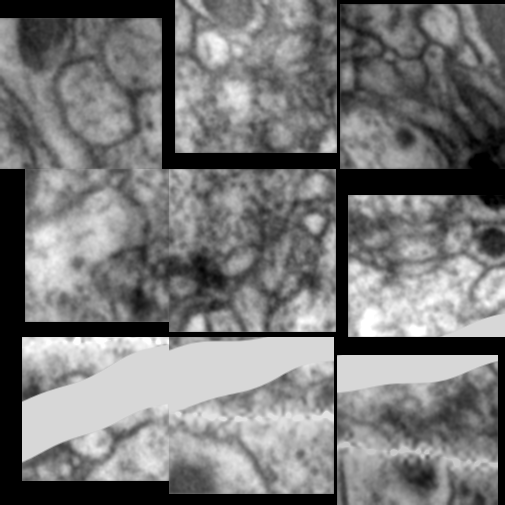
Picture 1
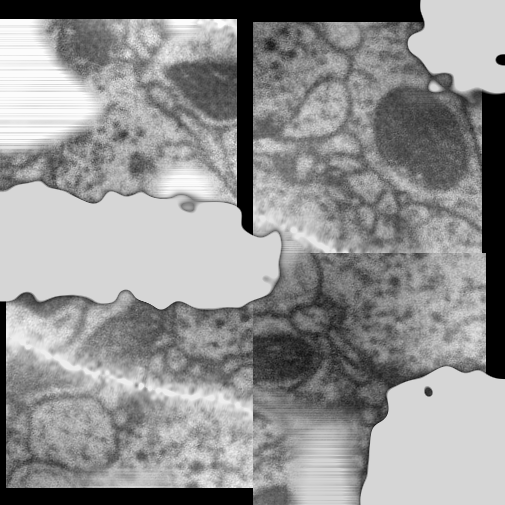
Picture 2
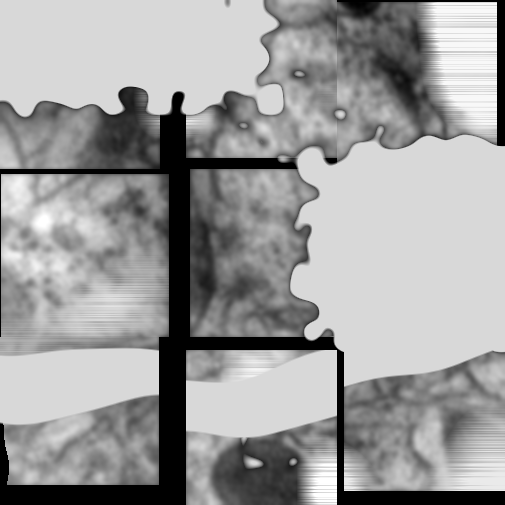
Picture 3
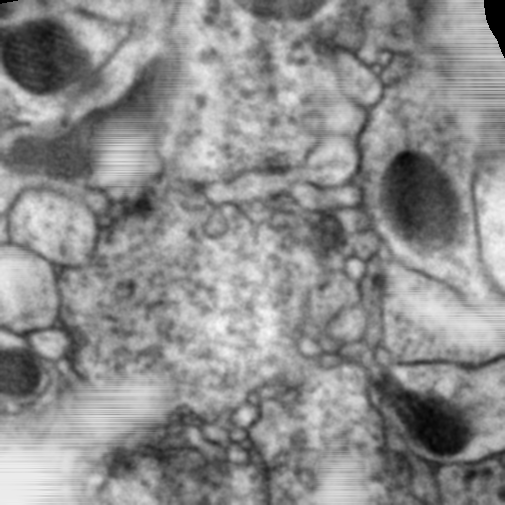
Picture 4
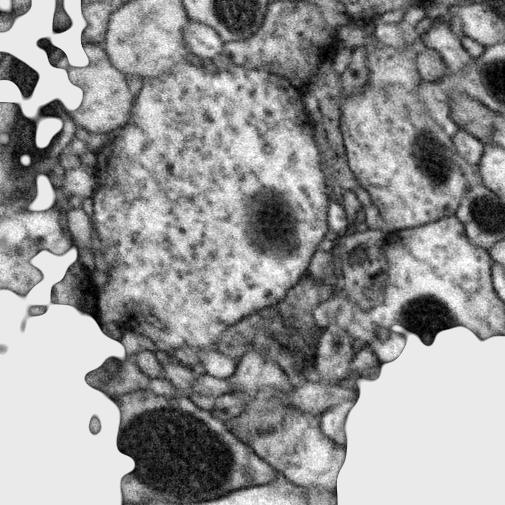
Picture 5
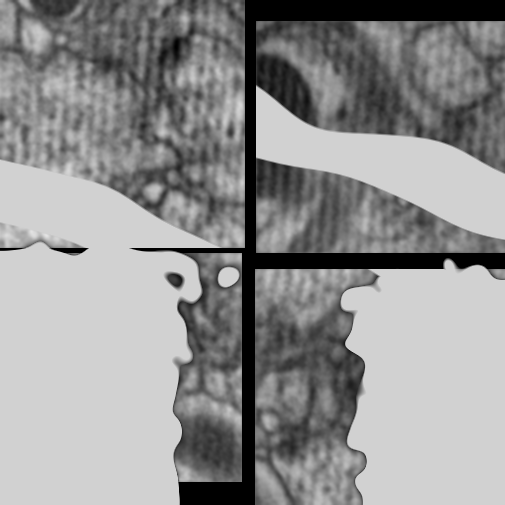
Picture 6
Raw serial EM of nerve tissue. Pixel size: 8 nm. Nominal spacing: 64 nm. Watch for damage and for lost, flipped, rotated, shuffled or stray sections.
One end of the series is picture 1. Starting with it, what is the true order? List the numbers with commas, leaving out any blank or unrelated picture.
1, 6, 4, 2, 3, 5

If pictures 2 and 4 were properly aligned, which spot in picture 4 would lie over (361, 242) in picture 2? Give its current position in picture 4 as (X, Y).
(347, 292)

